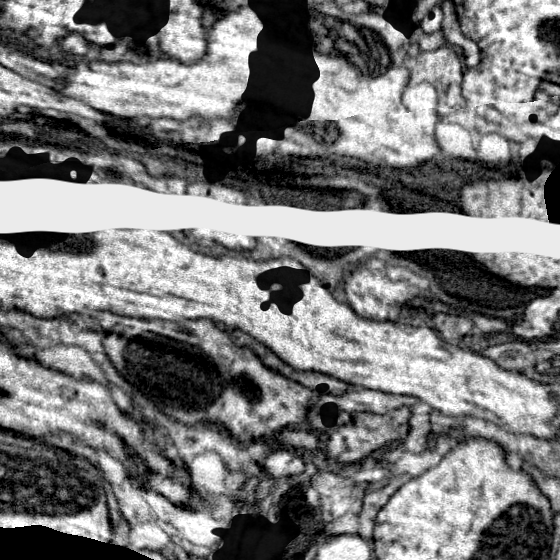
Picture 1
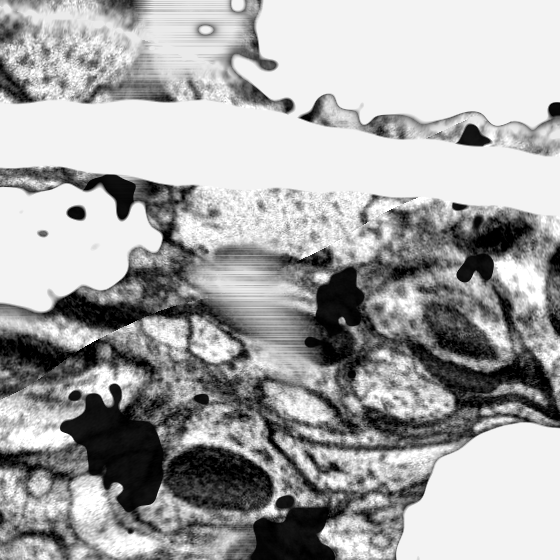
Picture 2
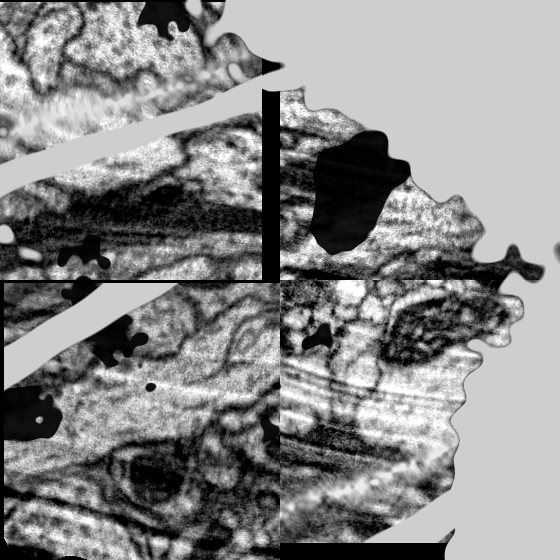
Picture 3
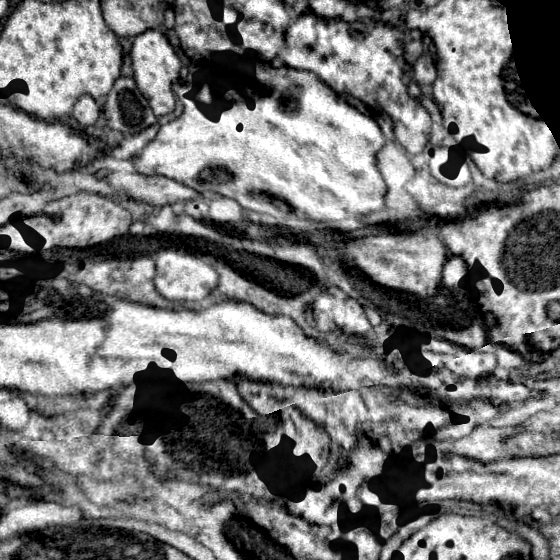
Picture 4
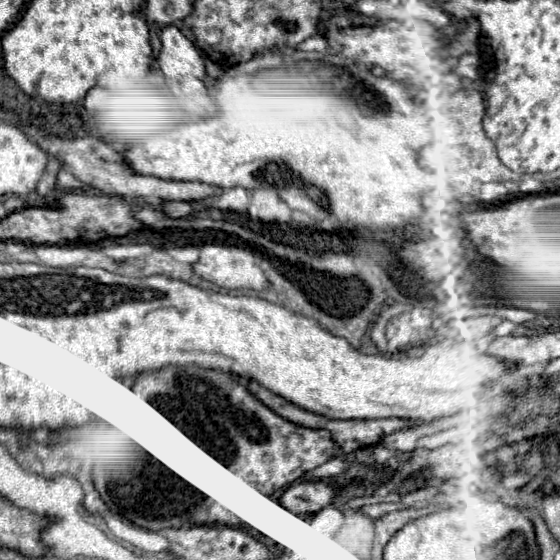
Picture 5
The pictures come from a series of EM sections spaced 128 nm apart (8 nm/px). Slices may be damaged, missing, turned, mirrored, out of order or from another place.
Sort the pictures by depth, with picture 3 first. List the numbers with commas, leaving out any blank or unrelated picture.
3, 1, 5, 4, 2

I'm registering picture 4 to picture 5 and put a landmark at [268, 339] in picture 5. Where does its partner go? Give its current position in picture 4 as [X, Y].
[245, 331]

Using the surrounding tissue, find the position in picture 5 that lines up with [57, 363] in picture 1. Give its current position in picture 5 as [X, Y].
[41, 493]

